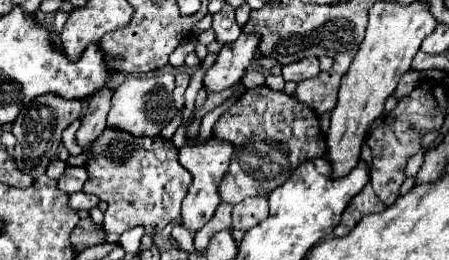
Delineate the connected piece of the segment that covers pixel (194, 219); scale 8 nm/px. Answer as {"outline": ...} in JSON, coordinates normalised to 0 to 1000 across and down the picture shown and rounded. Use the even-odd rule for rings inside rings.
{"outline":[[[479,527],[461,535],[448,558],[434,558],[434,565],[408,558],[399,573],[399,627],[430,681],[430,696],[421,712],[421,742],[408,765],[408,804],[403,804],[403,865],[408,873],[416,873],[425,888],[443,888],[474,835],[483,788],[492,781],[483,719],[488,719],[488,696],[497,688],[497,673],[506,665],[506,642],[510,642],[510,619],[514,619],[514,588],[519,588],[519,558],[501,550],[501,542],[488,542]]]}

